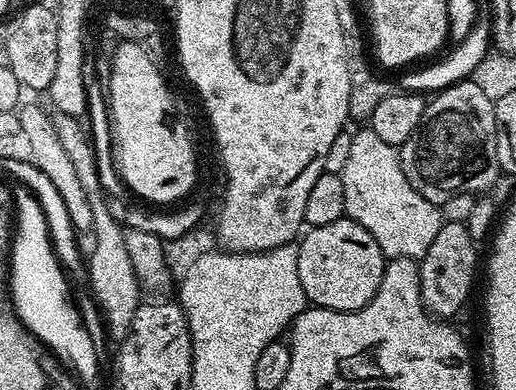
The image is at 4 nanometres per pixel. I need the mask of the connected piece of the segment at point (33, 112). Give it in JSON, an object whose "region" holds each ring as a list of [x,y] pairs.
{"region":[[[25,104],[21,105],[17,115],[20,120],[21,139],[26,139],[26,148],[30,151],[28,153],[30,163],[36,165],[40,170],[44,170],[46,177],[56,186],[60,199],[68,210],[68,218],[72,218],[72,226],[75,232],[79,234],[93,233],[92,206],[94,200],[92,195],[90,196],[89,190],[86,189],[85,182],[78,177],[78,168],[74,165],[73,158],[70,157],[71,149],[60,142],[50,114],[47,115],[38,104]]]}

